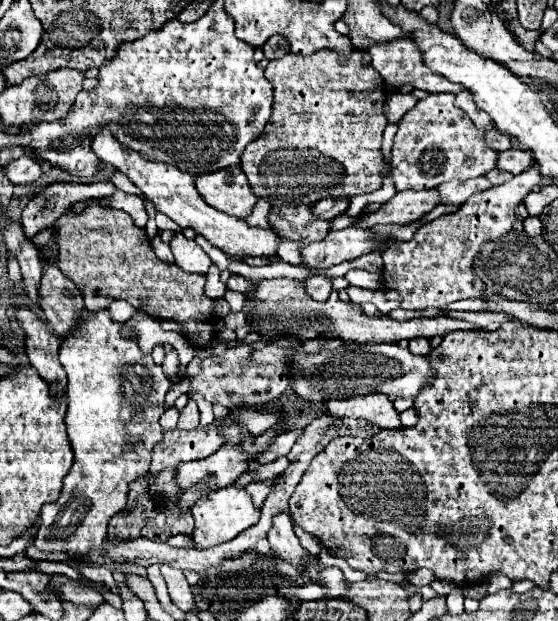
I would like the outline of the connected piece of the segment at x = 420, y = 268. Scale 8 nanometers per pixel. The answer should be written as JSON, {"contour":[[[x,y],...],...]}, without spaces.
{"contour":[[[533,164],[509,182],[471,196],[457,212],[421,226],[409,242],[391,244],[383,254],[383,282],[387,282],[387,290],[399,292],[401,308],[447,308],[451,302],[483,296],[485,284],[473,272],[473,258],[487,242],[509,234],[517,220],[515,208],[537,184],[541,184],[541,174],[537,172],[537,164]]]}

